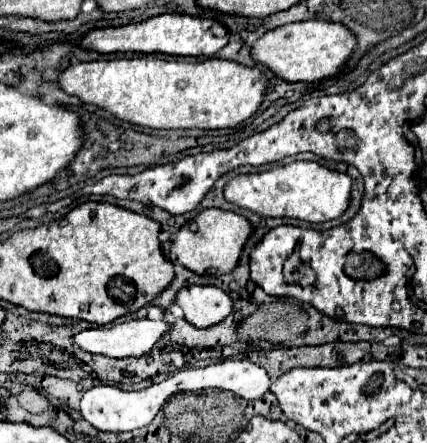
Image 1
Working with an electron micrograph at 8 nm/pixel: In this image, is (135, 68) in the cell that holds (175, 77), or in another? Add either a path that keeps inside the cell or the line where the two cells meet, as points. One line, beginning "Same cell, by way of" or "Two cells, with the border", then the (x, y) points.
Same cell, by way of (155, 71)

